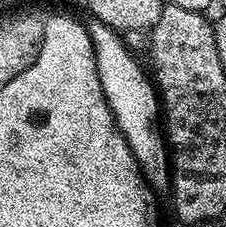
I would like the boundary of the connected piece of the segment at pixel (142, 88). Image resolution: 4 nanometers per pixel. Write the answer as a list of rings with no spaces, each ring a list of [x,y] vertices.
[[[89,17],[85,25],[94,46],[97,77],[100,78],[105,100],[113,112],[114,122],[124,134],[151,192],[159,199],[167,199],[173,191],[172,166],[169,162],[168,142],[160,121],[160,98],[157,89],[147,71],[144,68],[142,70],[130,54],[119,33],[94,17]]]

